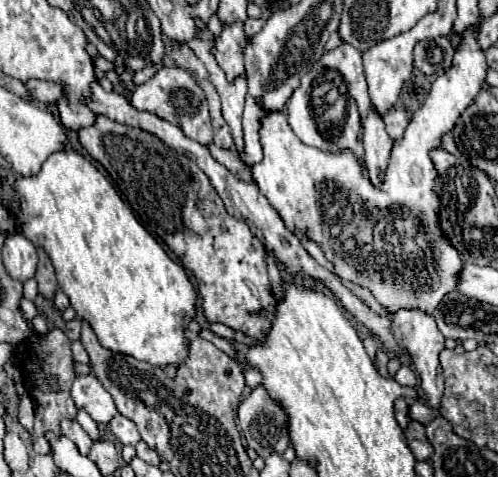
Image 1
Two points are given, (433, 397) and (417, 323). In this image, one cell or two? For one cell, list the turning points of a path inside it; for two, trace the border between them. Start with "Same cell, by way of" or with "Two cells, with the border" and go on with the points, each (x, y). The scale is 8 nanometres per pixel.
Same cell, by way of (432, 371)

